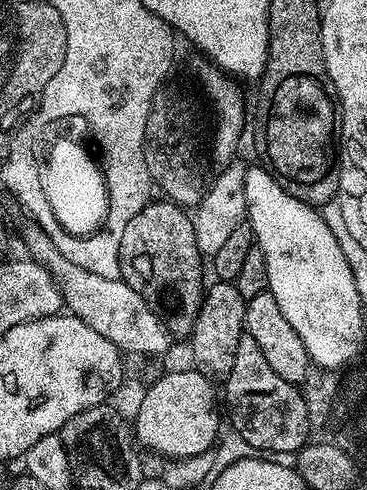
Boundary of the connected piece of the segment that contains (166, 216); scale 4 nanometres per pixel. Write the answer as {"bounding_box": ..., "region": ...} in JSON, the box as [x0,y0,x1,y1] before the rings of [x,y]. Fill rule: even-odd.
{"bounding_box":[116,197,204,303],"region":[[[165,197],[147,203],[128,225],[124,225],[124,238],[120,241],[120,251],[116,264],[122,269],[122,278],[136,293],[144,291],[144,281],[150,285],[146,287],[144,301],[149,303],[160,293],[168,289],[178,293],[180,285],[180,271],[182,271],[182,301],[184,303],[202,303],[204,282],[202,283],[202,262],[204,256],[196,243],[196,229],[191,212],[187,208],[179,207]]]}

